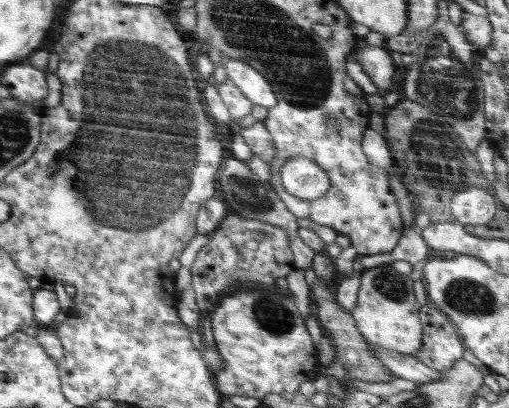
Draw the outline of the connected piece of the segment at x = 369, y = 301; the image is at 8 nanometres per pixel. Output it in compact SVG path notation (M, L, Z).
M383 264L366 269L359 279L355 308L351 310L361 335L375 347L412 355L423 347L423 335L419 323L417 298L413 295L413 281L409 274L397 273L393 264Z

